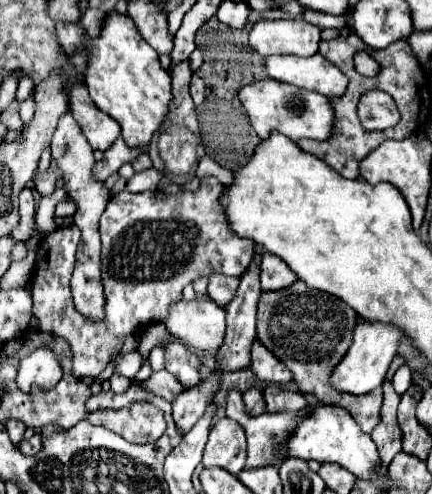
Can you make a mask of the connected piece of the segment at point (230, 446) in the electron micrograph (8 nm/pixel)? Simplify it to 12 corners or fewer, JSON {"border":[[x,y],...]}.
{"border":[[219,419],[203,453],[203,467],[237,475],[247,459],[243,427]]}

